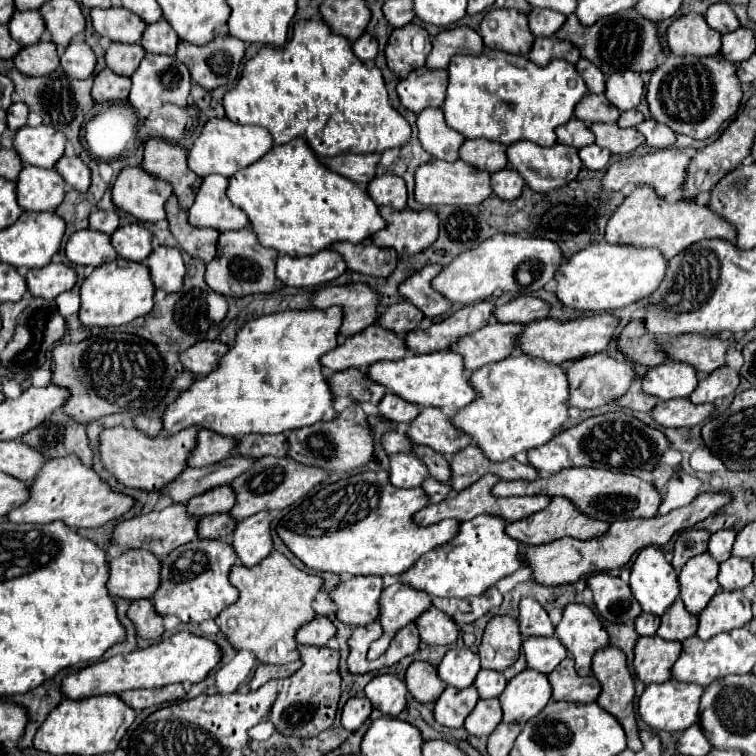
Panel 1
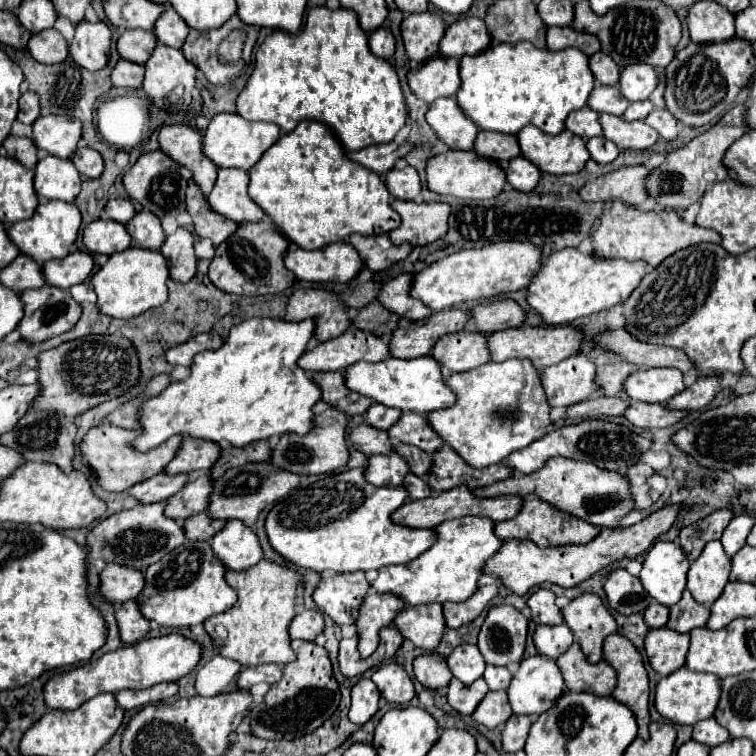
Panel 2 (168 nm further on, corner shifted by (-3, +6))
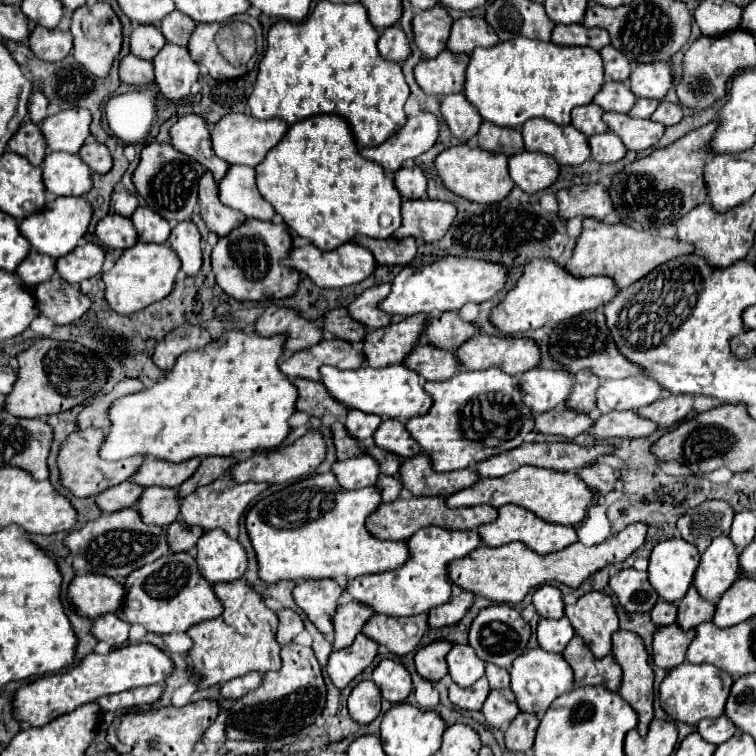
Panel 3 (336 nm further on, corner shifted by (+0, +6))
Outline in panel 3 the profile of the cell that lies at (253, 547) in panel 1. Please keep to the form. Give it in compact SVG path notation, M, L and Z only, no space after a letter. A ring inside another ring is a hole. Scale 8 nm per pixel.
M218 529L204 533L196 543L200 575L210 583L230 583L246 571L246 551L236 539L224 537Z

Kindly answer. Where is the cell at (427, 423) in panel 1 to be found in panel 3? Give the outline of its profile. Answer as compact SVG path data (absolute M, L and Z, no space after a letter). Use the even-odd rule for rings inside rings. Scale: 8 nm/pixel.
M382 421L374 433L374 443L380 449L390 451L402 459L408 459L420 453L420 447L416 445L416 441L408 437L408 431L400 421Z

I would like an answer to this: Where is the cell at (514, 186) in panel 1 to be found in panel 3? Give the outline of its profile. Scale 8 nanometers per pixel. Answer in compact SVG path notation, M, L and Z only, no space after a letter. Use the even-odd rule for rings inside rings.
M522 151L510 159L510 177L526 193L548 189L560 173L556 159L540 151Z

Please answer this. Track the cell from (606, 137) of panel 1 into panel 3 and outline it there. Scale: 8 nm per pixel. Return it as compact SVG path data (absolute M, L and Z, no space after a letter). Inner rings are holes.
M606 111L604 121L608 123L610 131L622 137L626 149L630 151L644 151L656 145L666 131L662 123L654 123L650 119L634 119L626 113L614 113L614 111Z

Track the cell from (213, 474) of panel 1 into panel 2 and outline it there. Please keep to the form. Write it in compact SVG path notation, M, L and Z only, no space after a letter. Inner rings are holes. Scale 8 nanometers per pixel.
M159 473L155 477L131 487L129 495L133 495L135 499L139 499L143 503L159 503L159 501L167 501L167 497L181 491L185 483L187 483L187 473L179 473L179 475Z

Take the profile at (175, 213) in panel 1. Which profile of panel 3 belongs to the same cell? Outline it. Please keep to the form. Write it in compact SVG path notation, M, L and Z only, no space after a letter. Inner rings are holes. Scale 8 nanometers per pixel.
M206 171L204 177L200 179L198 203L200 203L200 215L206 221L208 229L218 233L220 237L224 233L230 233L236 225L246 221L246 217L240 211L230 209L230 207L226 207L220 201L220 197L218 197L218 183L214 181L210 171Z

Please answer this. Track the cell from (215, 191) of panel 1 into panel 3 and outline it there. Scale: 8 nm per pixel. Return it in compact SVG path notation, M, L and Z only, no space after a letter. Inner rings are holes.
M230 165L224 181L220 181L220 199L224 205L242 211L246 217L272 219L274 209L256 187L256 169L244 165Z

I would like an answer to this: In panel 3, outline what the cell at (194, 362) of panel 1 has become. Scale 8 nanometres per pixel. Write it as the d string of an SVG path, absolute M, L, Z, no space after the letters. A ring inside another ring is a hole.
M184 323L180 327L176 327L172 333L168 333L156 345L152 359L154 359L156 367L160 367L162 371L168 371L168 369L172 369L178 355L182 355L184 351L190 351L190 349L202 349L210 341L212 341L212 337L206 329L202 329L198 325Z

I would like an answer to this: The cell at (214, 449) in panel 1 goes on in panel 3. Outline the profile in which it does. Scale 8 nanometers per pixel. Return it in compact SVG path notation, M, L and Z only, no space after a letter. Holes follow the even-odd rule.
M154 457L144 459L140 469L132 475L132 481L142 487L158 485L158 487L180 487L192 473L198 469L200 461L182 461L180 465L164 465L164 461L156 461Z

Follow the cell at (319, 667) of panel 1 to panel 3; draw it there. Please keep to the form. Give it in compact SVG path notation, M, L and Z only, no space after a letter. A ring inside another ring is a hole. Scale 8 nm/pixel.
M288 643L282 647L280 671L266 673L258 689L246 693L246 697L234 701L226 719L226 739L242 741L272 741L298 733L316 715L322 713L326 703L326 685L320 673L320 665L312 647Z

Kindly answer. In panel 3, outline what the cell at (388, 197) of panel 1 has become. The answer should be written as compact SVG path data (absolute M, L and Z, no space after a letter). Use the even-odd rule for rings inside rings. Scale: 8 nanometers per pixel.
M418 165L402 167L394 173L394 183L404 199L426 199L426 175Z

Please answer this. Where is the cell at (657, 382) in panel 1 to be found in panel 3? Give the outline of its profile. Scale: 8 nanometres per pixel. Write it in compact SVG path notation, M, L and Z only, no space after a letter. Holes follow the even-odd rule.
M642 375L618 381L600 381L600 387L596 391L596 407L600 413L636 411L656 401L660 395L660 385L648 381Z

